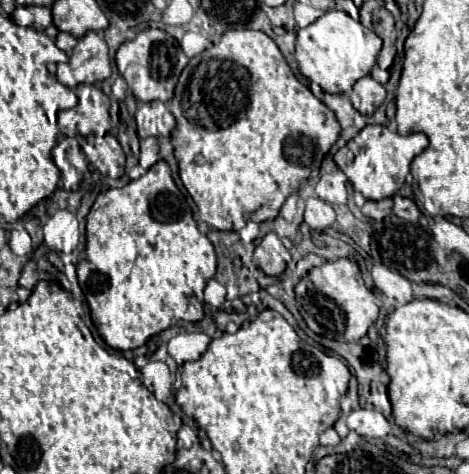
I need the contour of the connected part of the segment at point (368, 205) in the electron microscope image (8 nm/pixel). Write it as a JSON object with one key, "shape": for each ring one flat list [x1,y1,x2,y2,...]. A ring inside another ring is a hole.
{"shape":[[383,198,383,200,377,200,377,202,369,200,361,208,361,212,371,220,383,220,387,214,391,214,391,210,393,210,393,200,391,198]]}

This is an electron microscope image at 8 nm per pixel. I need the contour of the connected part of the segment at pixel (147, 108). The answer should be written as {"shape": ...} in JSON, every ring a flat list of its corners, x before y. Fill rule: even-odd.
{"shape":[[159,100,139,104,135,120,137,120,139,138,169,136,176,125,173,114]]}

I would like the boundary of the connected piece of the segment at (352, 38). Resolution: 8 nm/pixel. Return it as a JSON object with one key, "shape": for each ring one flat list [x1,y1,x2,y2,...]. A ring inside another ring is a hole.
{"shape":[[331,10,297,32,295,59,299,72,307,80,319,84,329,94,345,94,359,78,371,72,379,50,381,38,373,30,365,30,361,22,353,20,343,10]]}

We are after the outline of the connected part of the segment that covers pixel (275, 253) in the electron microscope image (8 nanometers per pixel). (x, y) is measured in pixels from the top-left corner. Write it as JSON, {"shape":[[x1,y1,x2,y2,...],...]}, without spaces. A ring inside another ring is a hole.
{"shape":[[269,232,267,236,263,236,259,246,255,248,255,254,253,254,253,262,267,276,279,276,279,274,283,274,289,258,291,256,289,256,287,248,283,246,283,242,273,232]]}

